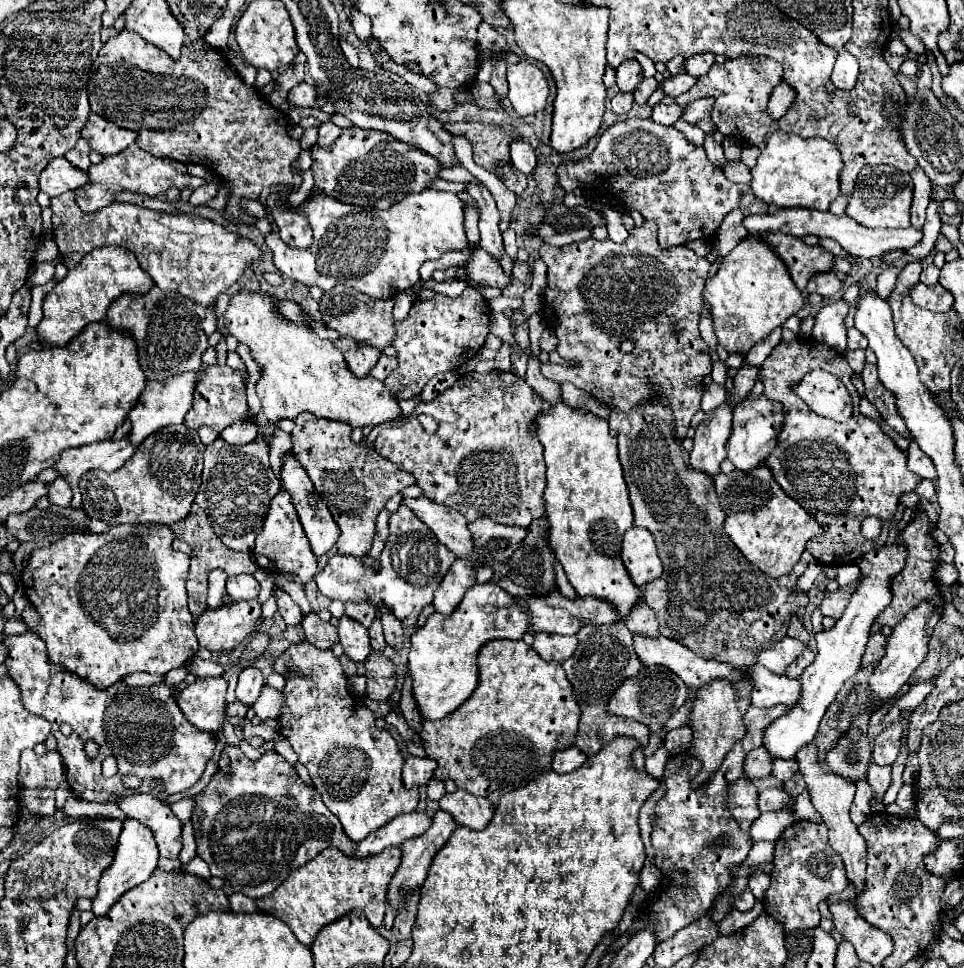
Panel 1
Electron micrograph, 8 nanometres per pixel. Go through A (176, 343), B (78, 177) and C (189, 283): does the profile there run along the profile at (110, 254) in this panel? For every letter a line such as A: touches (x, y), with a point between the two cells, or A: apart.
A: touches (123, 295)
B: apart
C: touches (127, 249)

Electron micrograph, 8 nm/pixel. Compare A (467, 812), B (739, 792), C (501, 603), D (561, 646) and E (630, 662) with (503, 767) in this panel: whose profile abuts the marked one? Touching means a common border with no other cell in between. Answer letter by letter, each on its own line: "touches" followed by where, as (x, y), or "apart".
A: touches (472, 793)
B: apart
C: touches (477, 682)
D: touches (543, 658)
E: touches (574, 698)

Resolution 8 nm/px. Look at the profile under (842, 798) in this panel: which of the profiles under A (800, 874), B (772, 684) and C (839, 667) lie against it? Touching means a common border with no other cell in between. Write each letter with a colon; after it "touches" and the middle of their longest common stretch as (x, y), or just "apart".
A: touches (835, 851)
B: apart
C: touches (801, 748)

